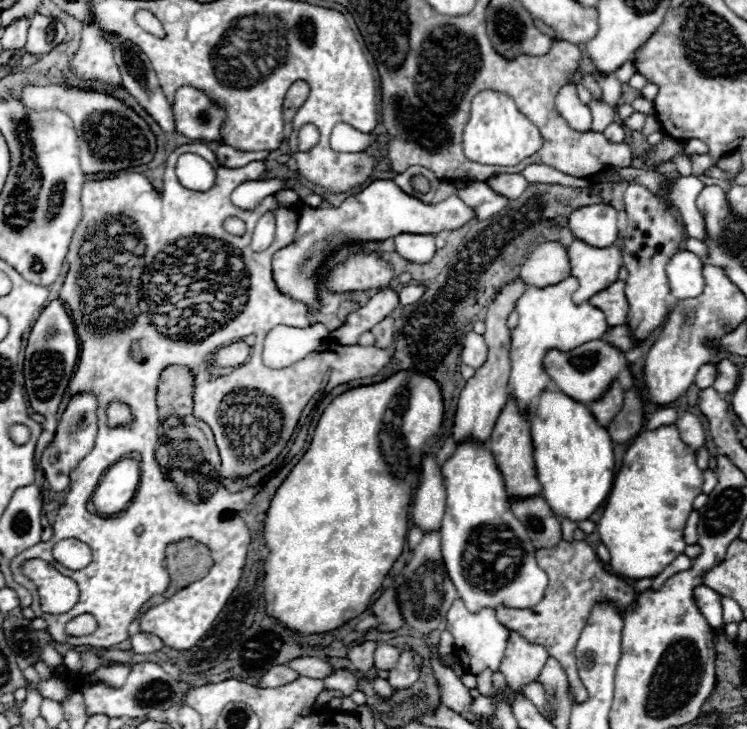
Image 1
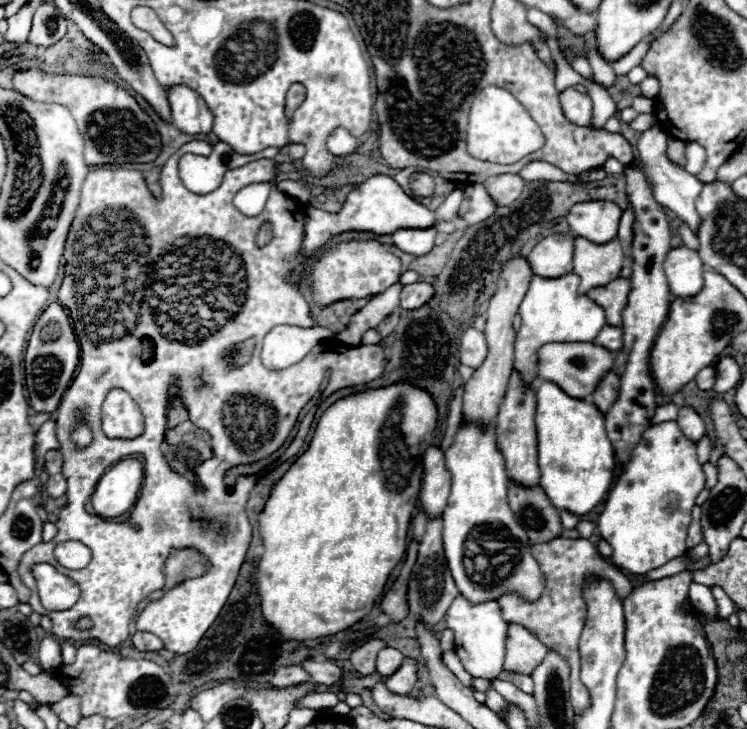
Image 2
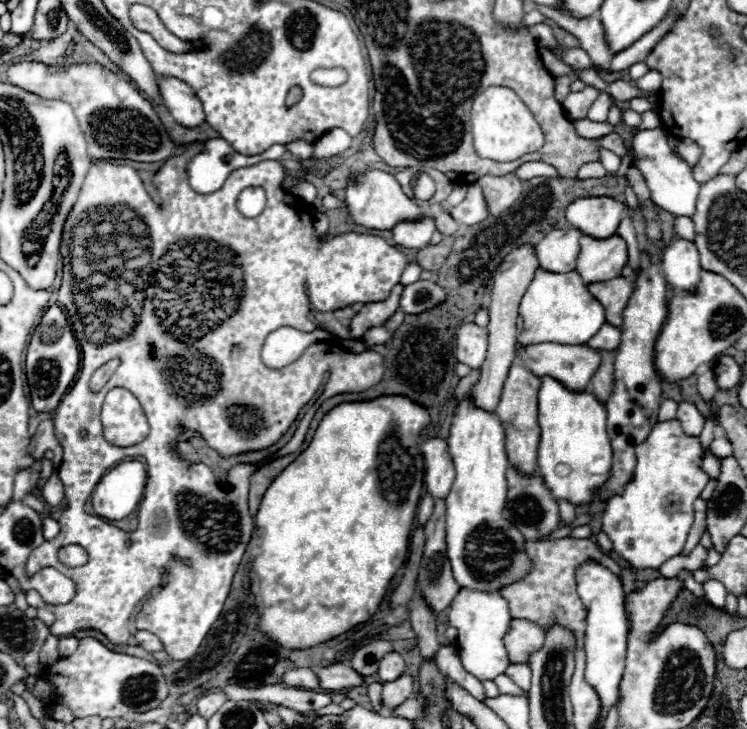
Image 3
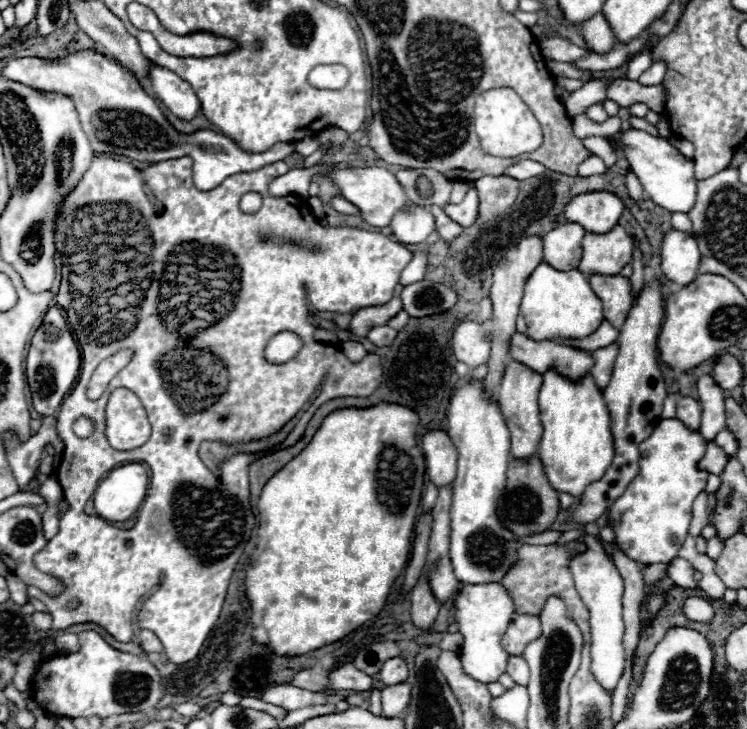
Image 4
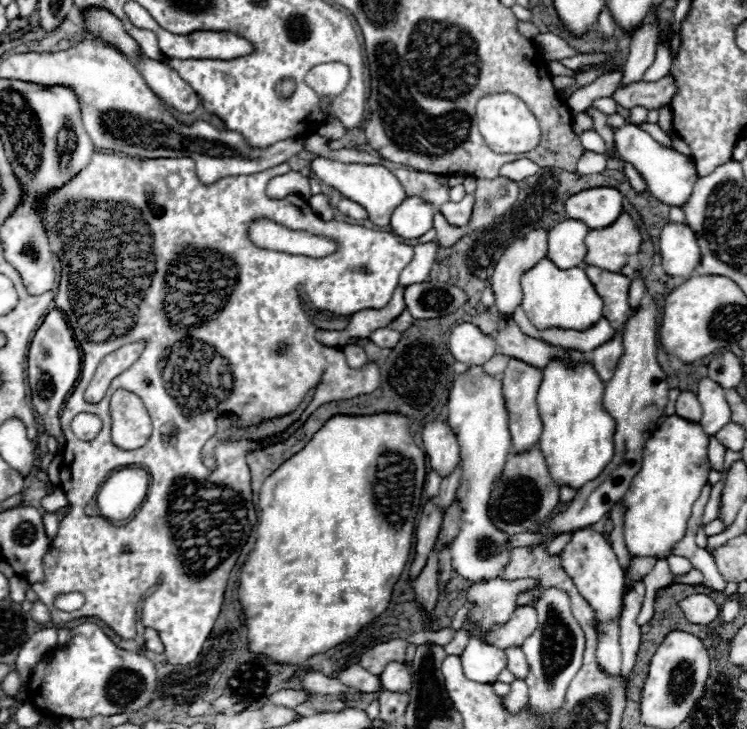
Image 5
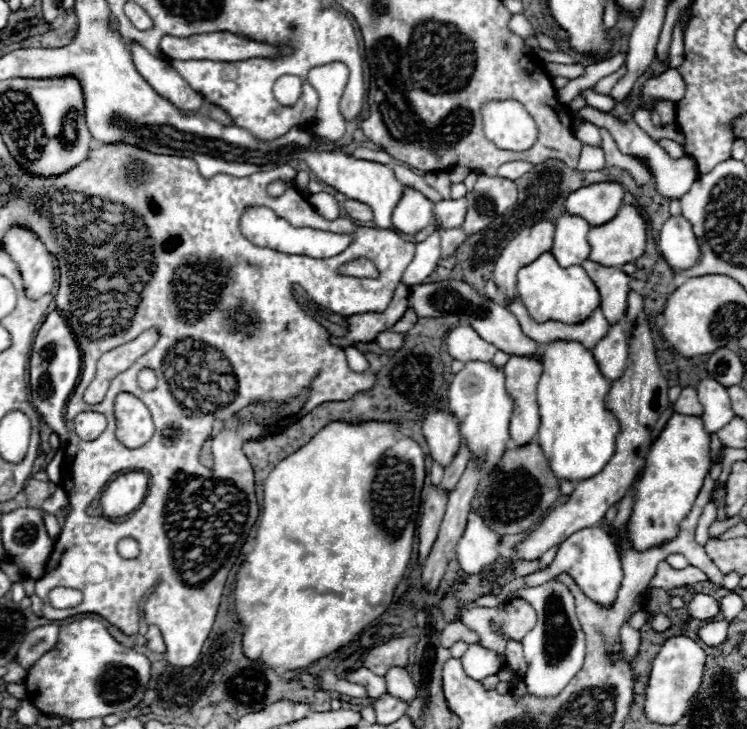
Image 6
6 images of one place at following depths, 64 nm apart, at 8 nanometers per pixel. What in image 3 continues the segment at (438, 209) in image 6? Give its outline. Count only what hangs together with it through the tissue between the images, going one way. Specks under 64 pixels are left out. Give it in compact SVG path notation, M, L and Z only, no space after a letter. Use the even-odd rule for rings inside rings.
M470 184L466 198L456 208L450 210L450 216L458 224L464 224L464 226L474 226L474 224L486 220L488 218L488 206L486 206L482 188L478 184Z

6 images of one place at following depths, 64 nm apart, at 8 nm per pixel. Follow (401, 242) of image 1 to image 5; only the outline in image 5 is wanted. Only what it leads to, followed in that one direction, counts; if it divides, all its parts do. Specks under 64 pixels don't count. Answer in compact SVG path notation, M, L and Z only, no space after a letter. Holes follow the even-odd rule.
M416 196L406 198L402 206L398 206L398 210L394 210L392 214L392 222L390 222L392 232L406 240L420 238L432 228L432 214L434 214L432 204Z

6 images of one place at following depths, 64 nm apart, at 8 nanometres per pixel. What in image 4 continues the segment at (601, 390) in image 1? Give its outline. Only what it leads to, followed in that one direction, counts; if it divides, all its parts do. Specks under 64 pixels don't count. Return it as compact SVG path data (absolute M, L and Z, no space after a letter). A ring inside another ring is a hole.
M520 332L512 336L510 344L510 356L538 374L556 370L570 380L580 380L594 366L594 358L578 348L558 342L534 342Z

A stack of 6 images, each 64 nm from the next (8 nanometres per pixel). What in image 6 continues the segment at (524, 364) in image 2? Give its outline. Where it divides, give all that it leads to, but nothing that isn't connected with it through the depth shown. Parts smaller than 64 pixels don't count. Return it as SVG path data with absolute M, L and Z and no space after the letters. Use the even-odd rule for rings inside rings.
M550 252L542 254L538 260L534 260L532 264L524 266L518 272L518 294L528 314L536 322L556 320L564 324L580 324L586 318L590 318L590 314L600 306L600 294L594 282L590 282L584 268L582 266L560 268Z

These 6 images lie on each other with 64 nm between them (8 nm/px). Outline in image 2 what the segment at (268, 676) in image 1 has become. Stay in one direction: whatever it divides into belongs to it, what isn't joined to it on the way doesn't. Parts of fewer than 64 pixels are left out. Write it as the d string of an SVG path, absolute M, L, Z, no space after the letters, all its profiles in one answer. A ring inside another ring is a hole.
M282 666L272 674L270 684L276 688L286 688L286 686L292 686L298 682L308 682L308 680L310 680L310 676L300 666Z

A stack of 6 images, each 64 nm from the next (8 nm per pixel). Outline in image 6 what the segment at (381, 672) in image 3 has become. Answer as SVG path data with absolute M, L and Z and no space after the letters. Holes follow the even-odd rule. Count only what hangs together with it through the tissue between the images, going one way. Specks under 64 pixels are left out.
M392 666L386 672L384 680L386 680L386 690L390 694L394 694L396 698L402 698L404 702L410 702L410 698L414 698L416 686L414 686L414 682L412 682L412 678L410 678L410 674L408 674L406 668Z

